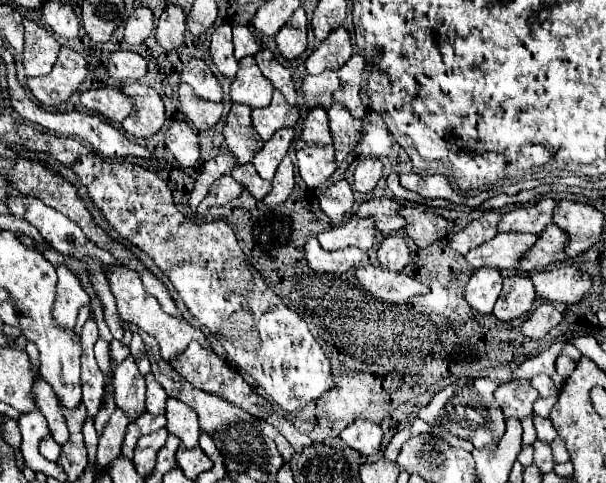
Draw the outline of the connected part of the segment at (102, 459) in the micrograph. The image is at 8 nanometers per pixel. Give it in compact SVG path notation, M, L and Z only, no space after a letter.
M117 408L111 418L109 424L105 426L103 434L99 436L99 448L97 448L97 456L95 456L95 466L107 466L109 462L113 462L119 454L121 454L121 444L125 438L125 430L131 422L135 422L135 416L127 416L121 408Z

